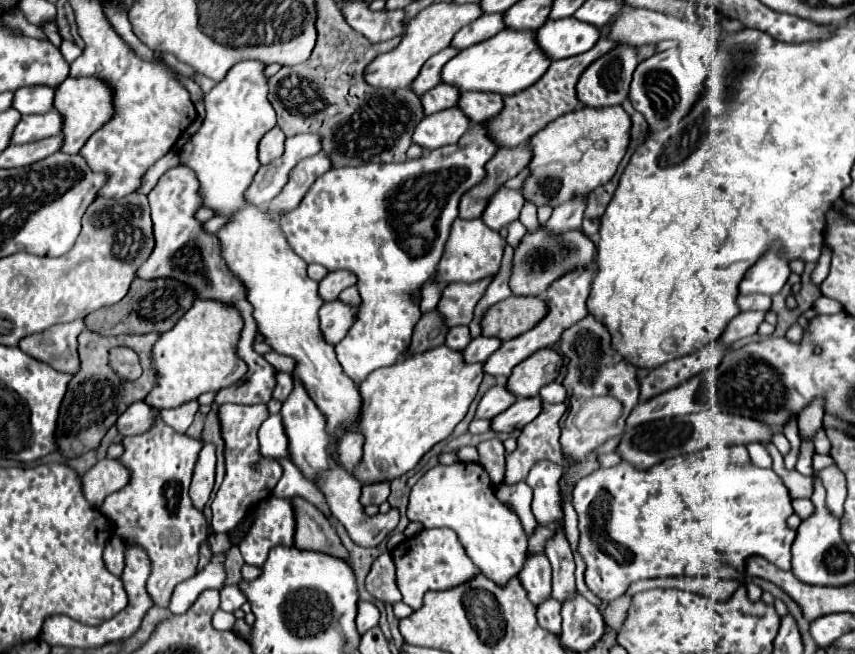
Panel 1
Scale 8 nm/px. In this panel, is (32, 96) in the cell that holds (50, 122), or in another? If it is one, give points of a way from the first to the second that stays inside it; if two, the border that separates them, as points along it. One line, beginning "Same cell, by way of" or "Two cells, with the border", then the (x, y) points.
Two cells, with the border (22, 116), (32, 114), (45, 114), (54, 108)

